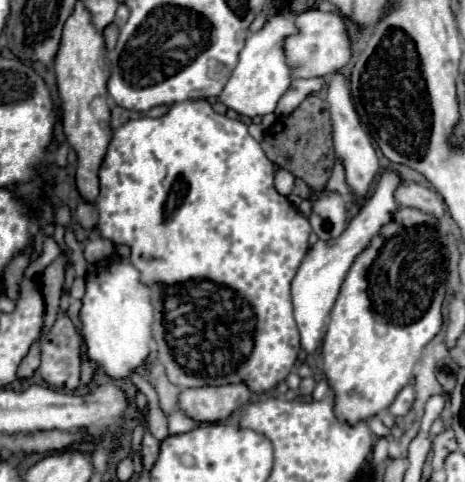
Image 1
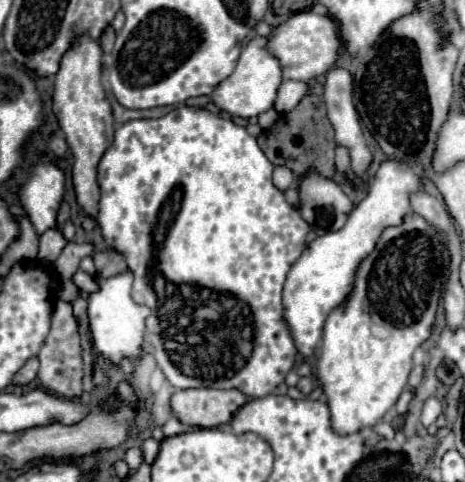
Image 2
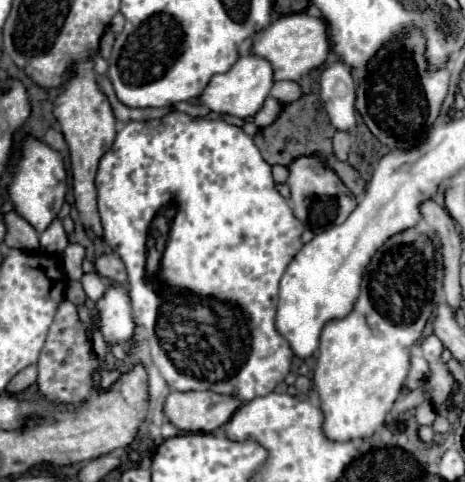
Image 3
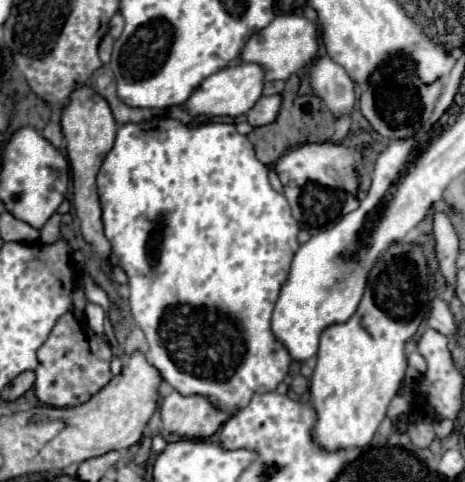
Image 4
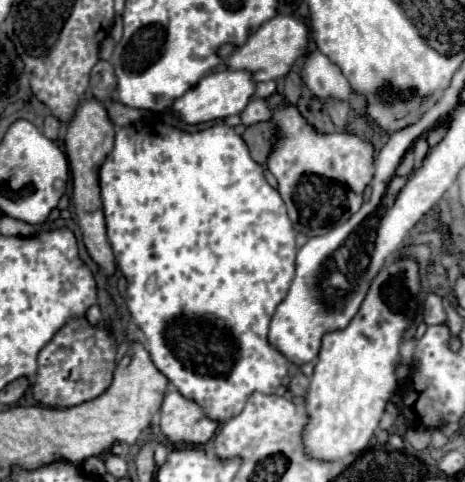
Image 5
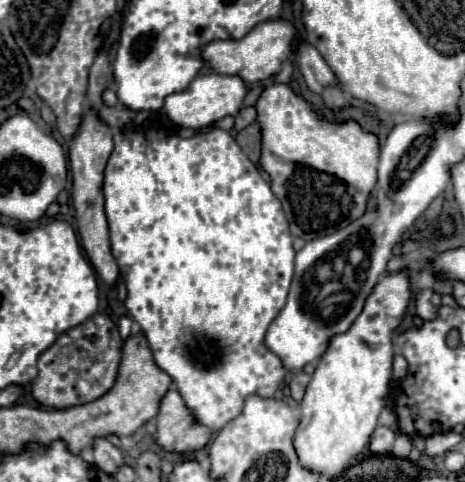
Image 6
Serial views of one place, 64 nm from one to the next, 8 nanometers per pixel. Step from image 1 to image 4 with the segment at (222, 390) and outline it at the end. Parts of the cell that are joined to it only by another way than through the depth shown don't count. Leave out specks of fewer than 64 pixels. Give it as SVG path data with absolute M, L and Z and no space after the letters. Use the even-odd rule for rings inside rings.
M176 390L162 400L160 412L164 428L182 438L208 438L230 418L206 396L182 396Z

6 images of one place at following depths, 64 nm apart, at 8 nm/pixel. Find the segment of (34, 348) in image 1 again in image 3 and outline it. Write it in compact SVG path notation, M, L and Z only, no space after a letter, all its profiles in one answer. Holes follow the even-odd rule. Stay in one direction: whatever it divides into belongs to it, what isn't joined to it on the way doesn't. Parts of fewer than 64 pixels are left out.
M30 364L28 368L20 370L20 372L10 380L10 384L6 386L6 390L14 394L14 392L20 392L20 390L28 388L28 386L34 384L34 382L36 382L36 364Z

